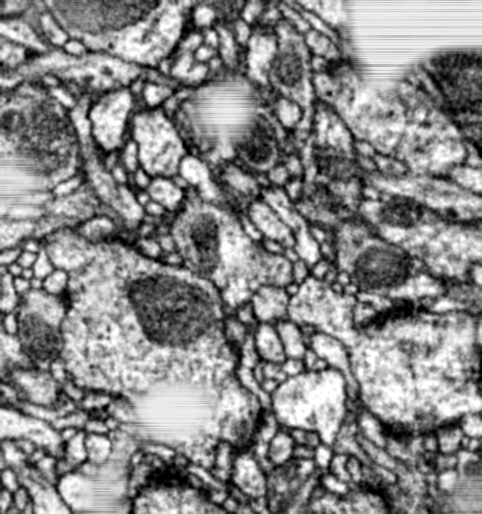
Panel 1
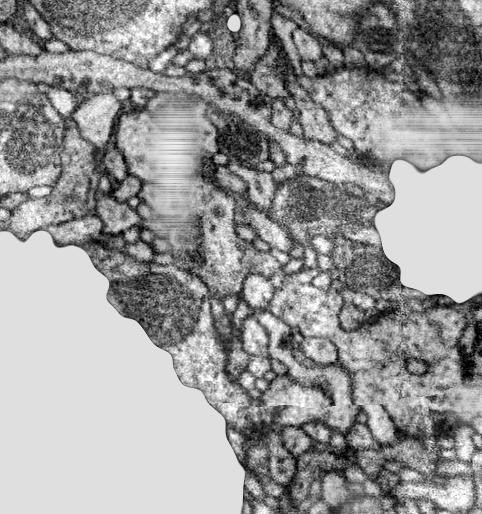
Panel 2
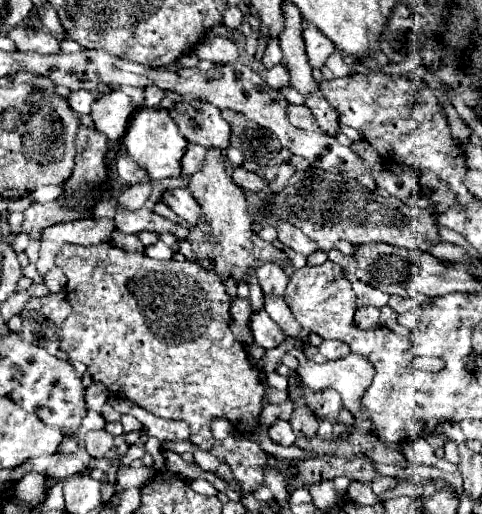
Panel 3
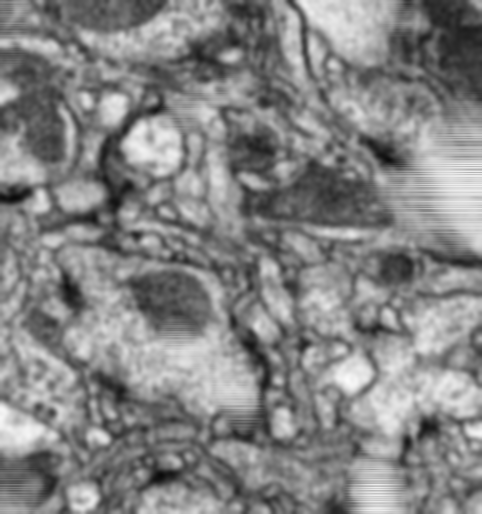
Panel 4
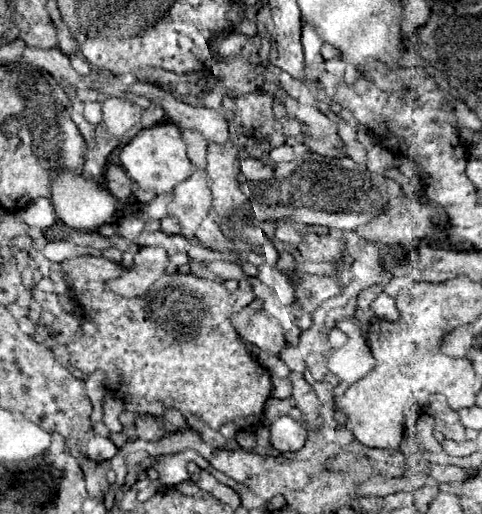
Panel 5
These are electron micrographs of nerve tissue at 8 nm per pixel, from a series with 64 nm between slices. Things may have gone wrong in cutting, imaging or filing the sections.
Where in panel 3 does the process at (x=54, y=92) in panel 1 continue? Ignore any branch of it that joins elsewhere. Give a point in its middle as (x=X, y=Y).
(x=80, y=101)

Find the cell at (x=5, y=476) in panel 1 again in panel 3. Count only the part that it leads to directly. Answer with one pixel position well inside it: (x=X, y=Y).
(x=11, y=434)

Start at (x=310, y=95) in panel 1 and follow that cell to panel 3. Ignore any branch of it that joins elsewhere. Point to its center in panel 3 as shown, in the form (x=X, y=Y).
(x=278, y=77)

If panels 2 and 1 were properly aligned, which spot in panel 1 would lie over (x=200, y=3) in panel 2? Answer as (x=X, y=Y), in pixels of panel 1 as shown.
(x=214, y=2)

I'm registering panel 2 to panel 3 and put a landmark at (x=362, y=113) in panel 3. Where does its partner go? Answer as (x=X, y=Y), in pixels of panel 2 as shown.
(x=348, y=114)

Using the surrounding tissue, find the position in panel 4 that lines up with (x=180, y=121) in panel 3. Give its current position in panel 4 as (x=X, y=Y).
(x=180, y=121)

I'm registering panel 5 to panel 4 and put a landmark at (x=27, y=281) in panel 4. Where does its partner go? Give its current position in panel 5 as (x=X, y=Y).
(x=31, y=293)

